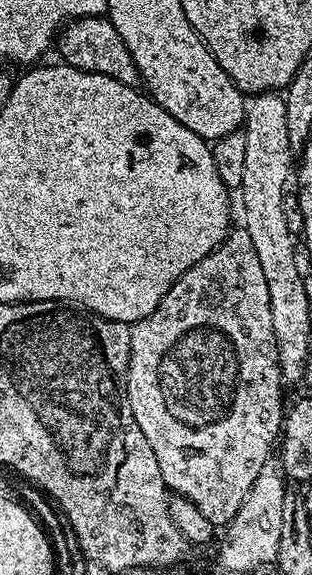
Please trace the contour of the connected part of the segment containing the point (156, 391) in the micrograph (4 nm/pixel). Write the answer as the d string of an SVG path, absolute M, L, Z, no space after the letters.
M243 227L230 228L228 235L221 240L220 247L199 259L195 267L188 269L178 281L173 282L171 291L163 295L159 307L155 307L151 315L132 322L129 334L131 351L127 371L127 399L131 403L131 415L135 415L135 423L139 423L139 431L143 431L147 443L151 443L151 451L155 451L155 459L159 459L159 471L165 480L166 489L189 500L214 527L228 525L245 502L247 491L251 491L259 471L263 471L263 467L271 459L272 453L269 452L272 449L274 452L287 410L287 401L281 398L283 378L275 343L275 327L271 324L271 294L267 291L267 279L263 276L263 267L259 264L259 255L251 243L251 235L247 235Z

